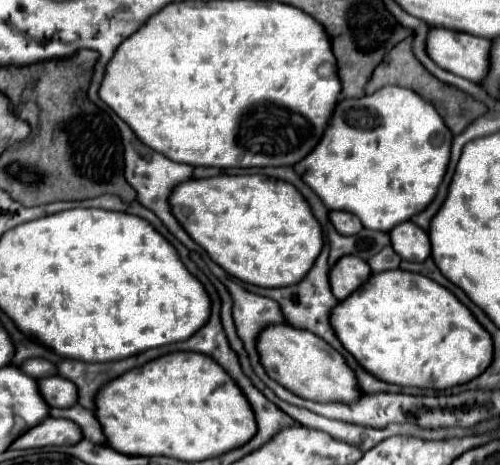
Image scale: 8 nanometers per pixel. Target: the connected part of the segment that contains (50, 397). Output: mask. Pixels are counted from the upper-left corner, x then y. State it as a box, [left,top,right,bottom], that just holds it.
[37,377,77,407]

